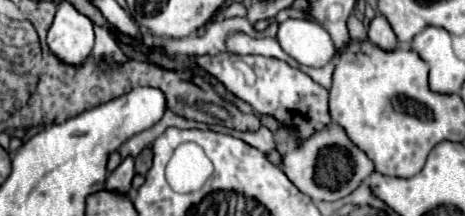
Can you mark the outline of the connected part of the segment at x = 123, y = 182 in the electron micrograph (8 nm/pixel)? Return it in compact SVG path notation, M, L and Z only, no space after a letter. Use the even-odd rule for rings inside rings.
M126 156L122 164L108 174L106 178L106 190L130 190L130 182L134 178L134 160L132 156Z

